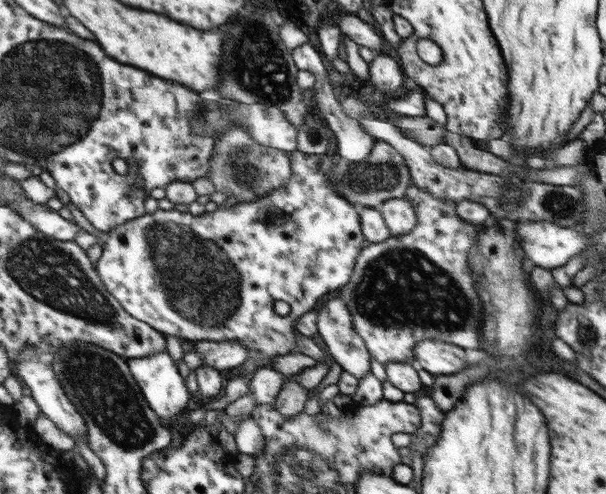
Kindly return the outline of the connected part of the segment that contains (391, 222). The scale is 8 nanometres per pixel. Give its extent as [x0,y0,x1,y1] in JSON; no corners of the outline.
[378,197,416,237]

